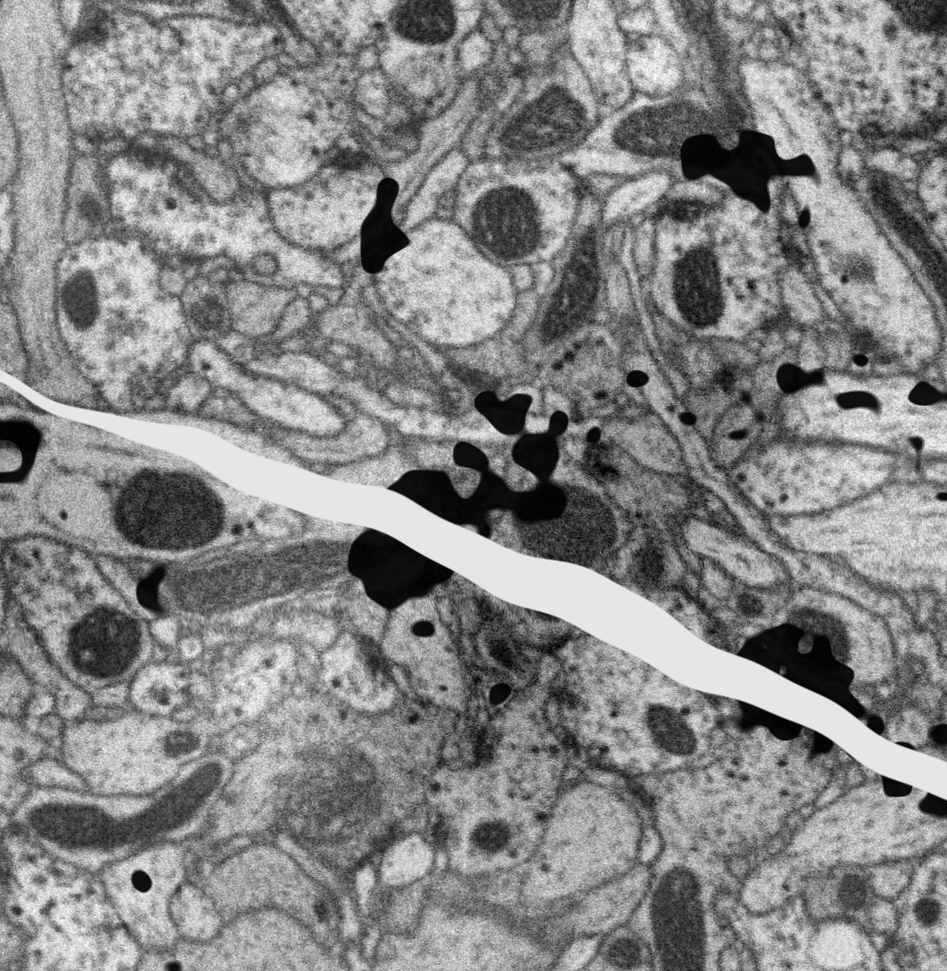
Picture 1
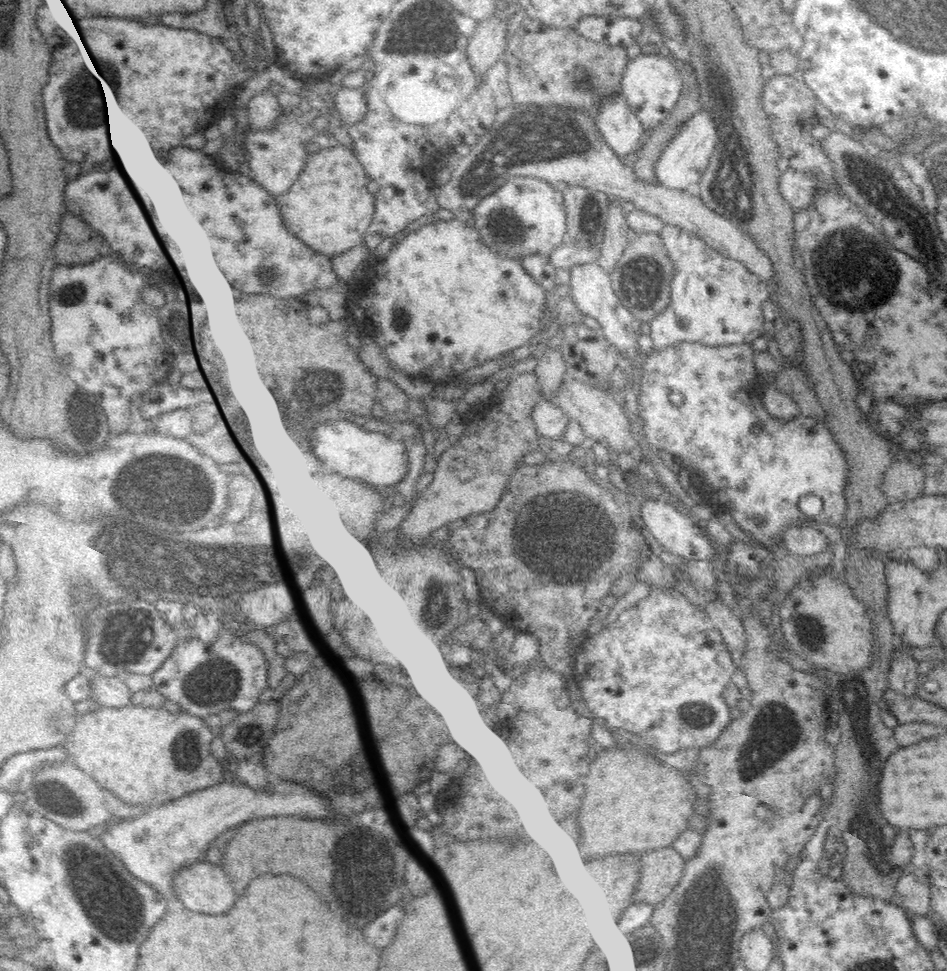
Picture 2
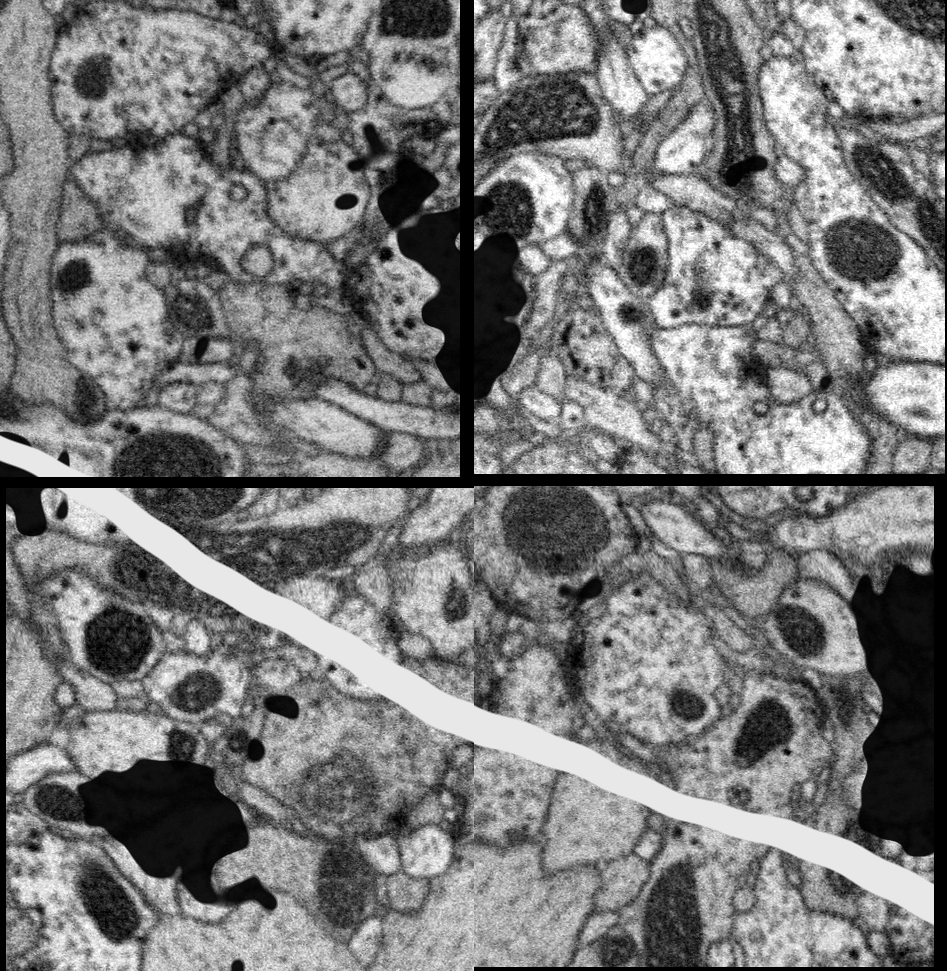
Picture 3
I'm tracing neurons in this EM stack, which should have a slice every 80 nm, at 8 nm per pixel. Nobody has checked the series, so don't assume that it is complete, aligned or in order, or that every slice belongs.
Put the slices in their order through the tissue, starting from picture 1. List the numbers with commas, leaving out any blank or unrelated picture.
1, 3, 2

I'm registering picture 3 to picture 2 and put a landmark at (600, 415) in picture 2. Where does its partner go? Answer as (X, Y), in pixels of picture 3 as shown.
(600, 403)

